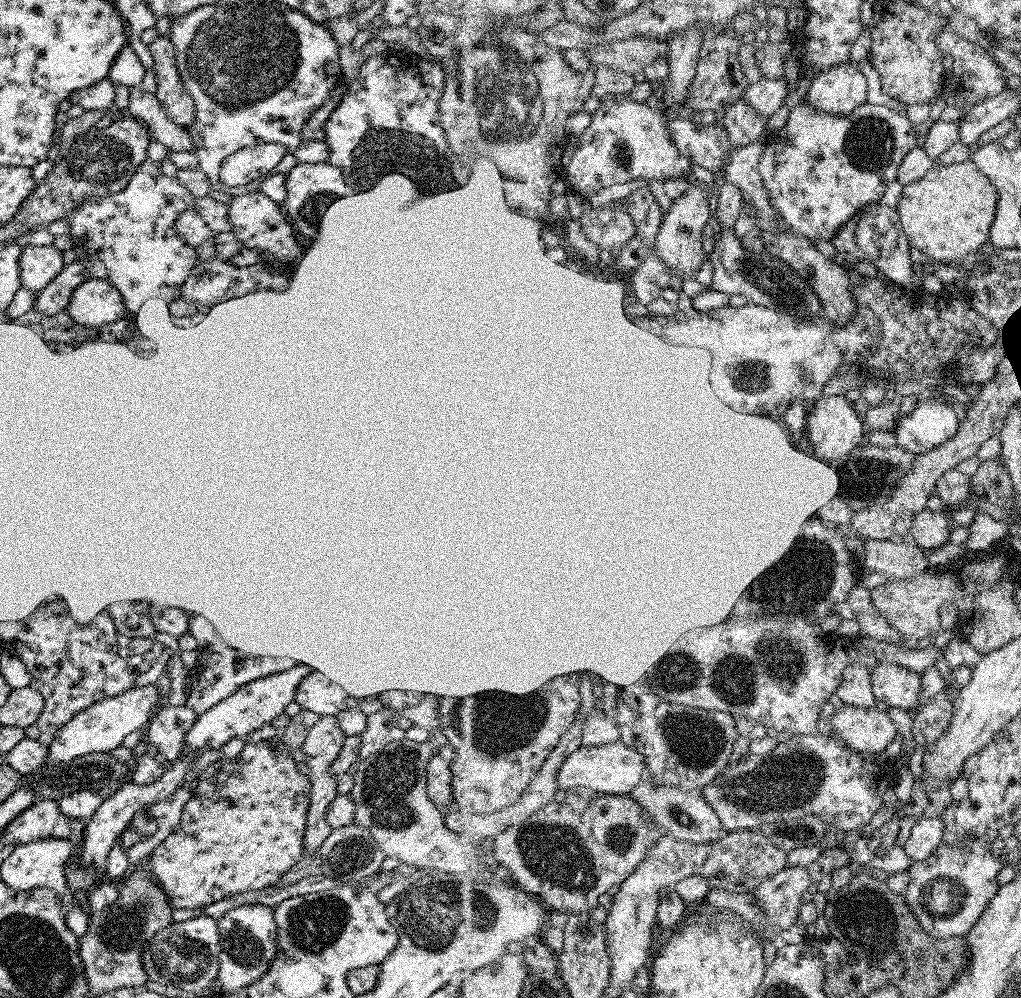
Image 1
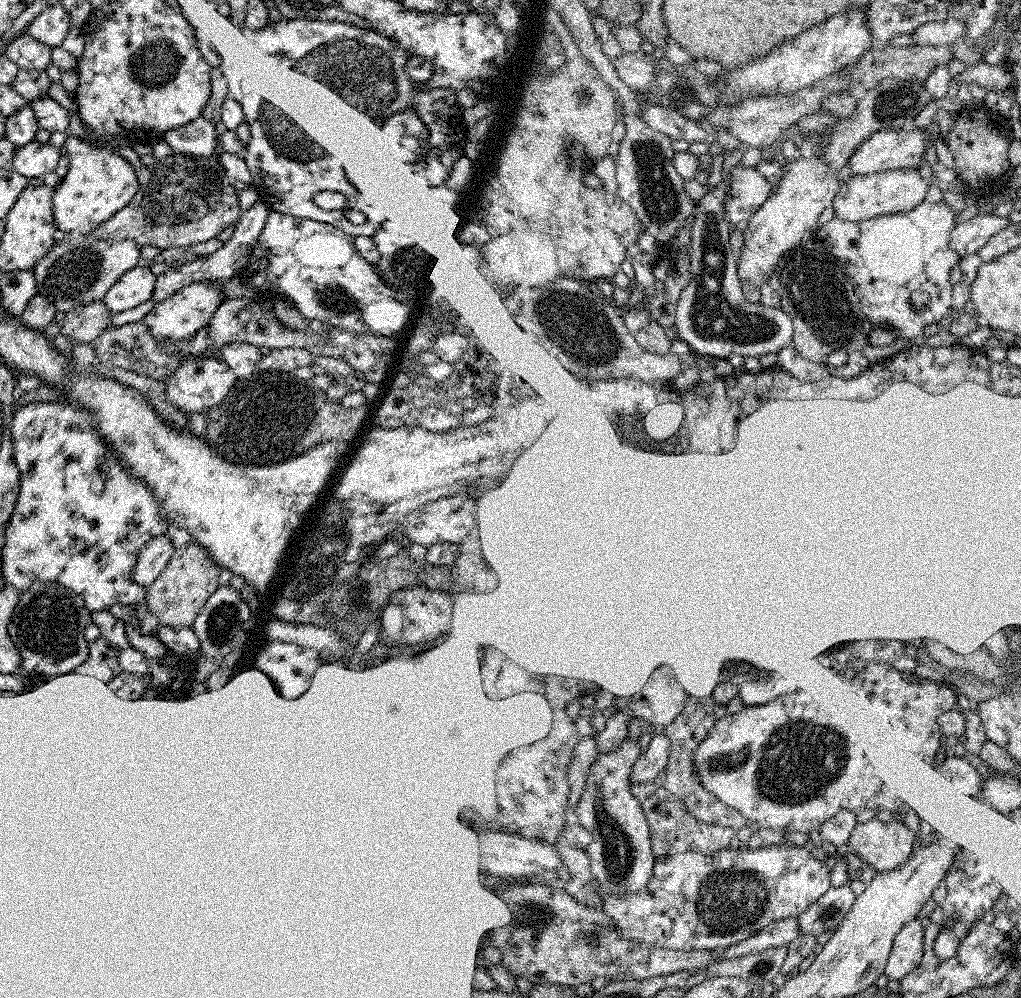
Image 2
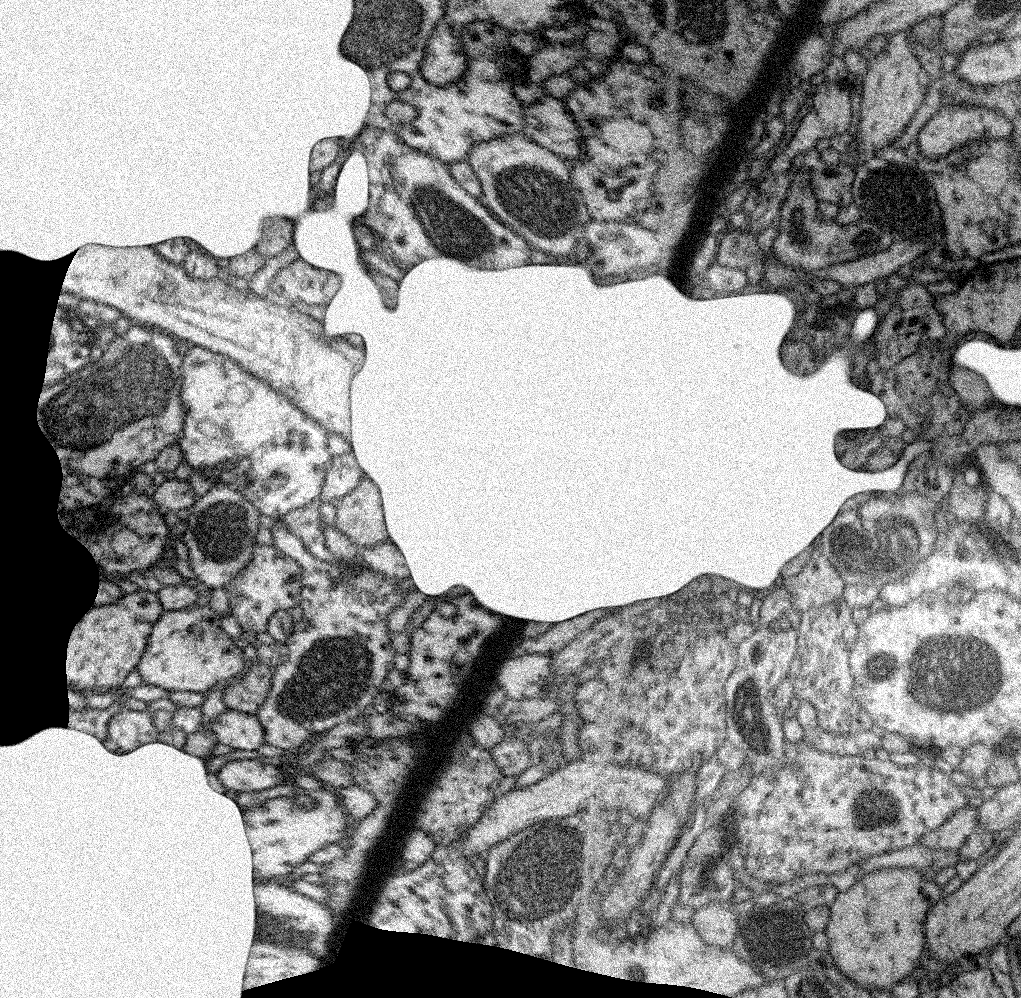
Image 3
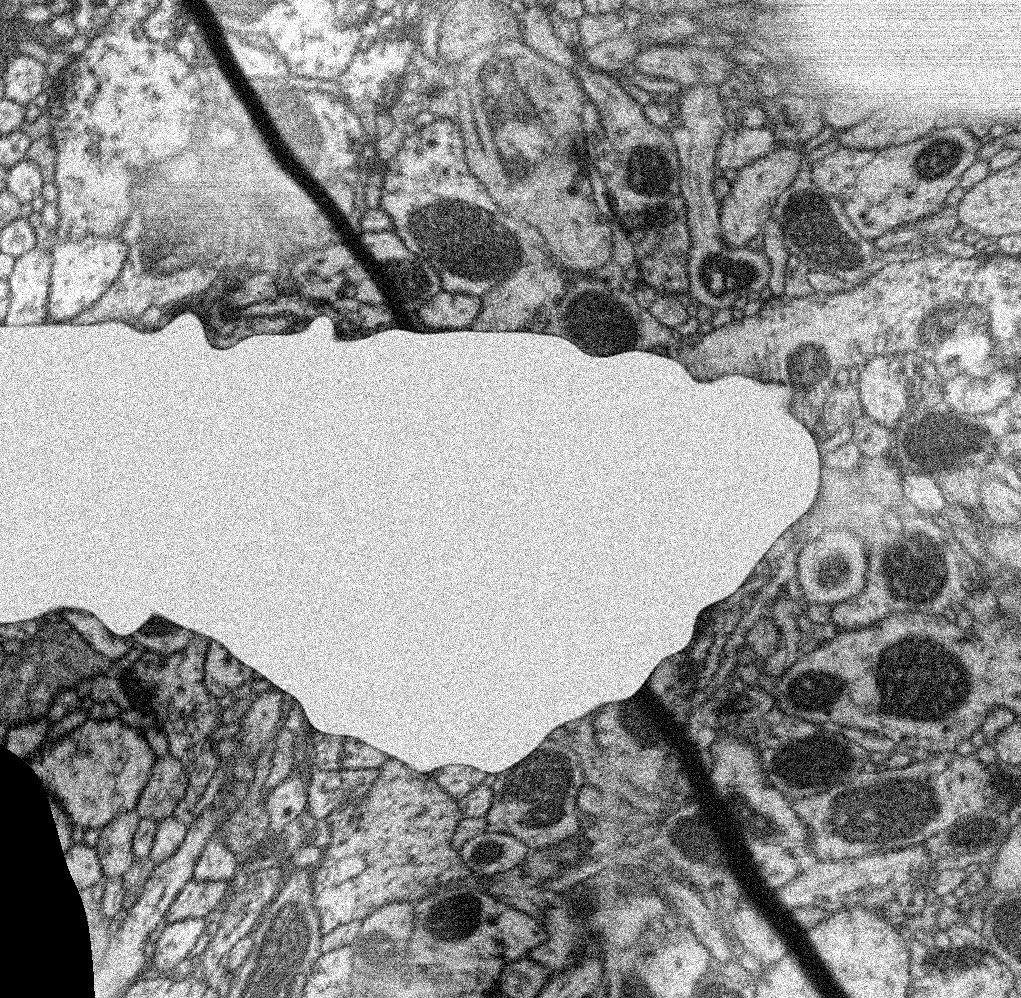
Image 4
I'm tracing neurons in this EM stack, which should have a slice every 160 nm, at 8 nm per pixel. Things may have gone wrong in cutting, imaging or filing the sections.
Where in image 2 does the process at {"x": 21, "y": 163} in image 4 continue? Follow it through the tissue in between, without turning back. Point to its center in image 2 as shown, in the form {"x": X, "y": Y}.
{"x": 51, "y": 117}

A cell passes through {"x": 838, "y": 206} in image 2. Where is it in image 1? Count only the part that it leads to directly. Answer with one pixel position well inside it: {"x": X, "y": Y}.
{"x": 842, "y": 89}

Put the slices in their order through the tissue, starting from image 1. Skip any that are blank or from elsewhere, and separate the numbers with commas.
1, 4, 2, 3

